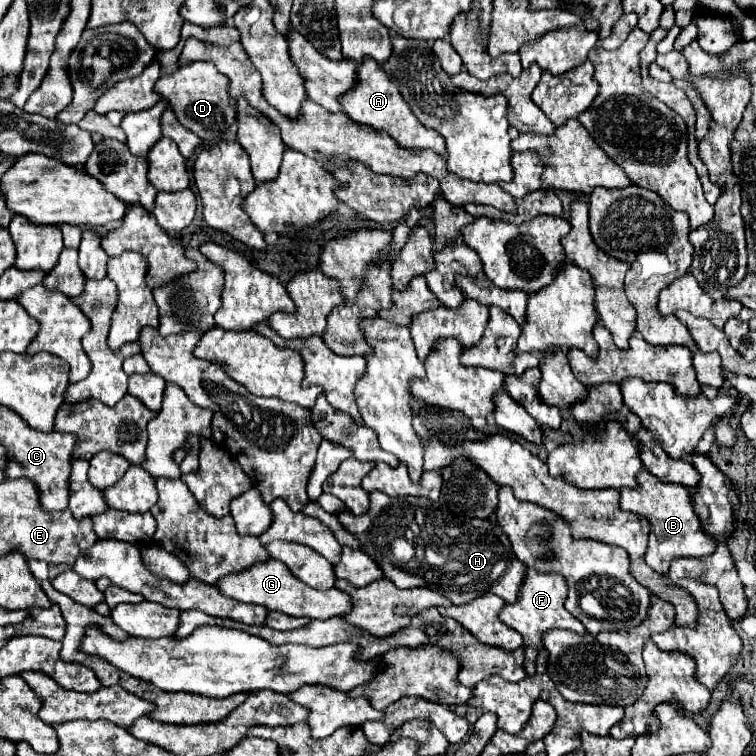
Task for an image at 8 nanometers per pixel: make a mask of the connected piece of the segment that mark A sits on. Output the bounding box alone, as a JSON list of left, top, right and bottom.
[341,60,445,156]

